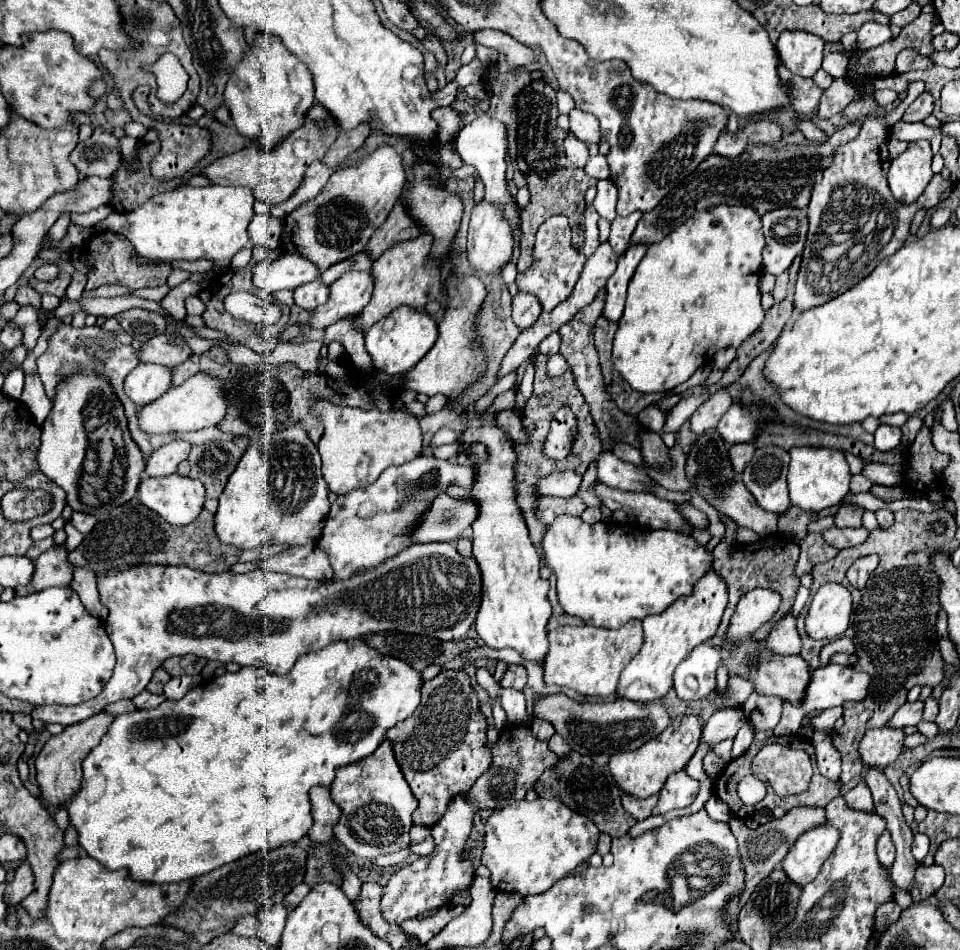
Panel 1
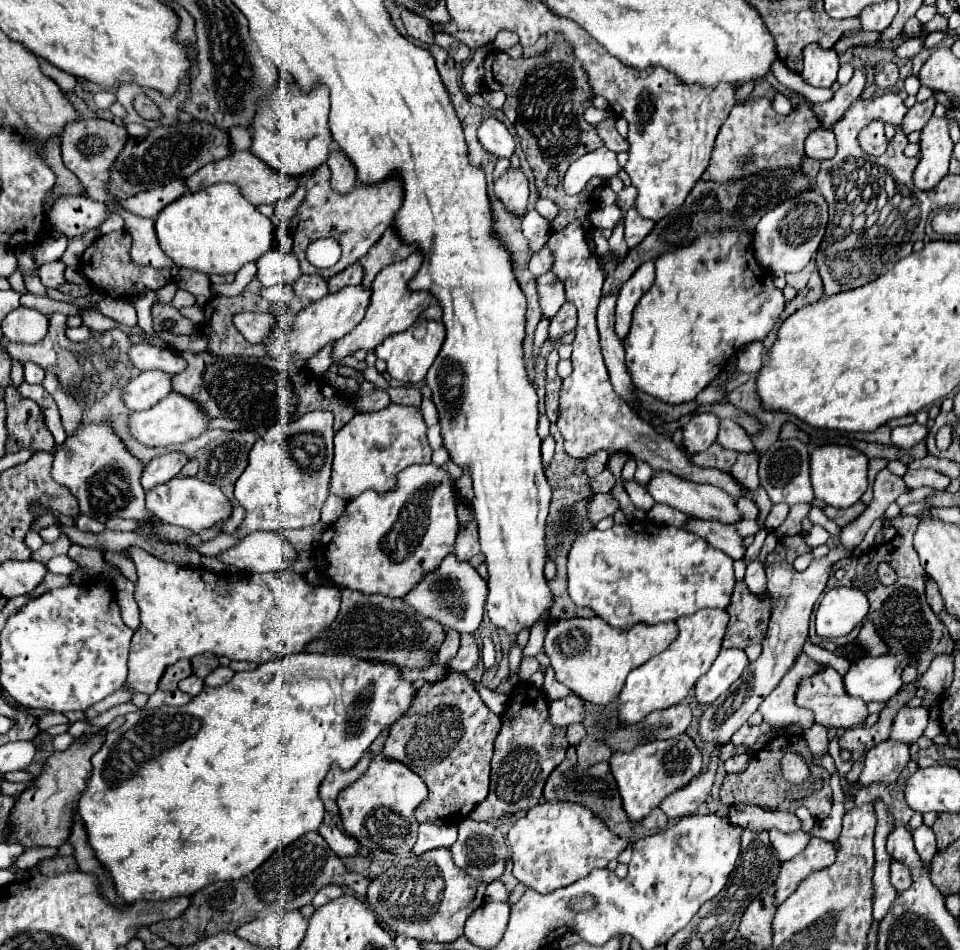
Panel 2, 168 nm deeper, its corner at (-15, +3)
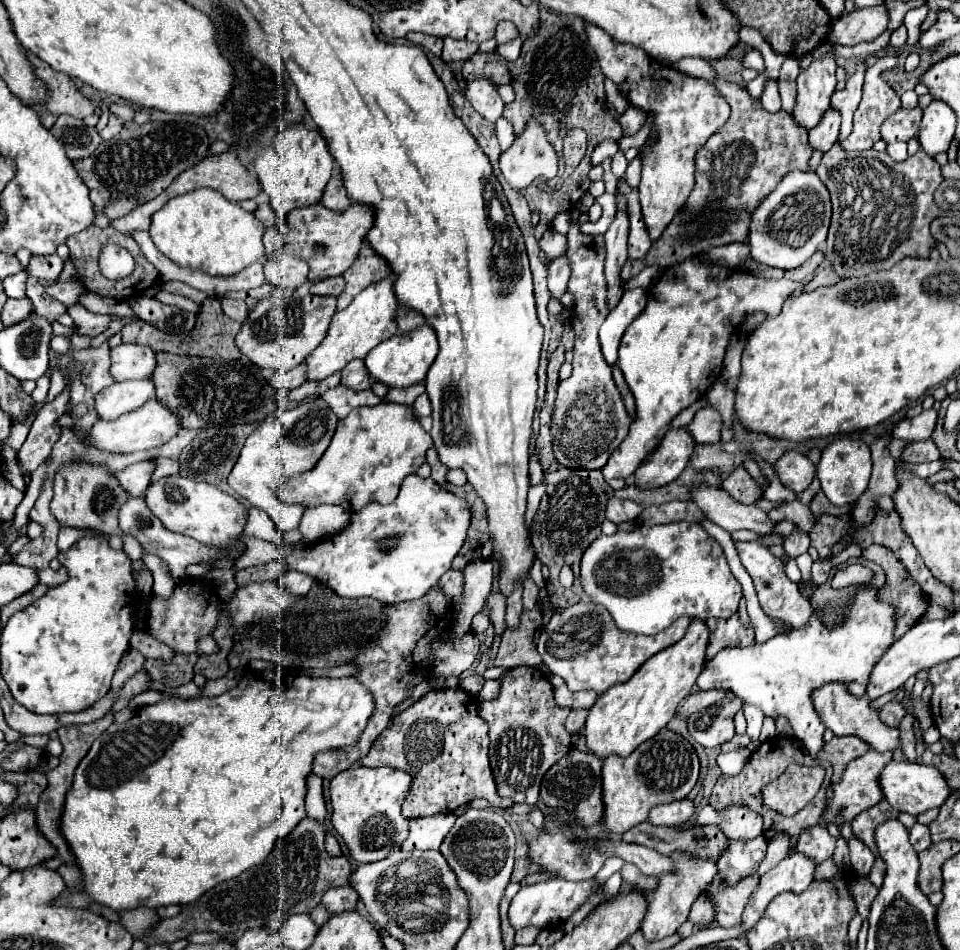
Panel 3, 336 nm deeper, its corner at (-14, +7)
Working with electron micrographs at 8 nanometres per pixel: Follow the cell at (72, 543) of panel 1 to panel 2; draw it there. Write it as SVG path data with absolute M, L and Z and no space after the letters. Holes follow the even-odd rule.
M59 556L59 558L53 558L49 564L47 564L47 570L53 572L53 574L71 574L75 572L79 566L69 558L69 556Z

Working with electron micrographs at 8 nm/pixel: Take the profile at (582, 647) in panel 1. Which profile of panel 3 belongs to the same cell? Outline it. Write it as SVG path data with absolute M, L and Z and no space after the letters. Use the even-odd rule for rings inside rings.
M592 602L574 604L552 614L550 622L544 626L540 634L538 652L544 664L550 668L550 672L562 676L572 692L594 690L598 694L604 694L614 684L626 682L650 656L678 642L684 636L688 624L690 618L678 618L676 622L672 622L672 626L668 626L660 634L642 636L616 628L612 616L604 606Z

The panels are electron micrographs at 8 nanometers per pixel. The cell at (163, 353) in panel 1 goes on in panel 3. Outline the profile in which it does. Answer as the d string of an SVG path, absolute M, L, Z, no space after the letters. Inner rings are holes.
M120 344L112 348L112 376L114 380L138 380L148 378L154 372L156 354L148 346Z

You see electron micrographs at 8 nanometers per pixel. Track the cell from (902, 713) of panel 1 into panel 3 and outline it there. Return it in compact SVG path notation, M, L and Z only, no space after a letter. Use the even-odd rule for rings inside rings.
M888 702L880 712L880 720L890 728L898 728L904 714L906 714L906 710L904 710L904 706L900 702Z

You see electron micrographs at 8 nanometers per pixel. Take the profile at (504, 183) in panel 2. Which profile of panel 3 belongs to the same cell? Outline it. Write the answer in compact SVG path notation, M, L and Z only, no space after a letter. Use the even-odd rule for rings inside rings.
M528 120L524 134L520 134L506 152L502 152L500 172L514 190L528 188L538 176L556 176L556 152L536 120Z

